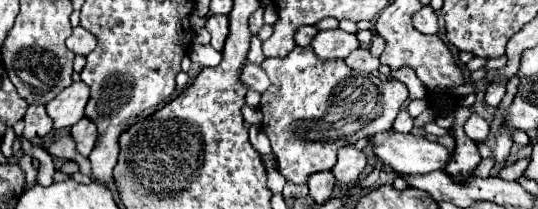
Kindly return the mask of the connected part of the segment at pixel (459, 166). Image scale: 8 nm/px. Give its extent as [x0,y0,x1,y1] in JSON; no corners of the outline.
[446,106,480,180]

